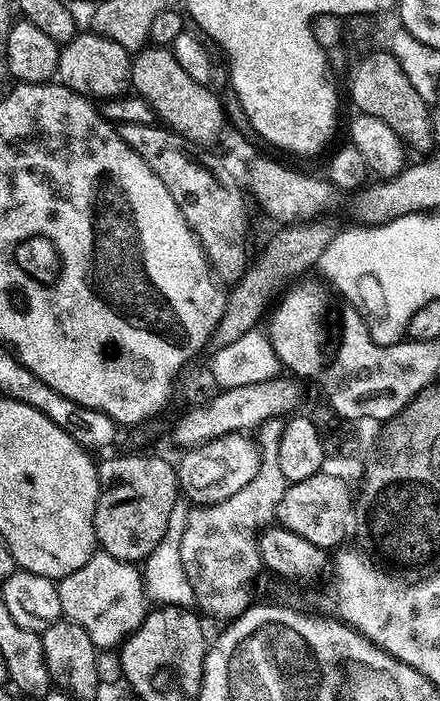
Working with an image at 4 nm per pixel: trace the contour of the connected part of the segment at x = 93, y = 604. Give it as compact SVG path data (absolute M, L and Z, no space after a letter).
M103 550L97 551L82 570L74 570L74 574L62 578L56 588L63 615L90 634L90 642L94 642L97 650L112 650L123 644L139 630L150 608L141 569Z

